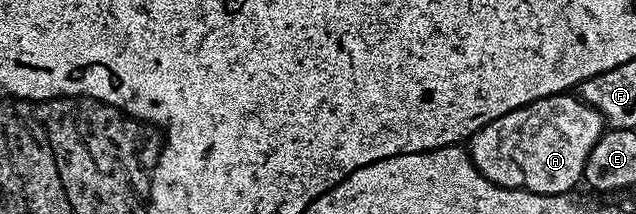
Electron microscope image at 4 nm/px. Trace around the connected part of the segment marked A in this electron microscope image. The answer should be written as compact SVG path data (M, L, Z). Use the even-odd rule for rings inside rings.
M562 94L548 96L542 100L531 102L522 108L503 114L503 118L495 118L495 122L487 122L467 141L467 151L474 166L481 171L483 178L495 182L504 188L522 188L528 192L538 192L544 196L564 196L572 193L573 187L582 183L587 158L599 142L607 125L604 118L591 105L582 102L580 95Z

